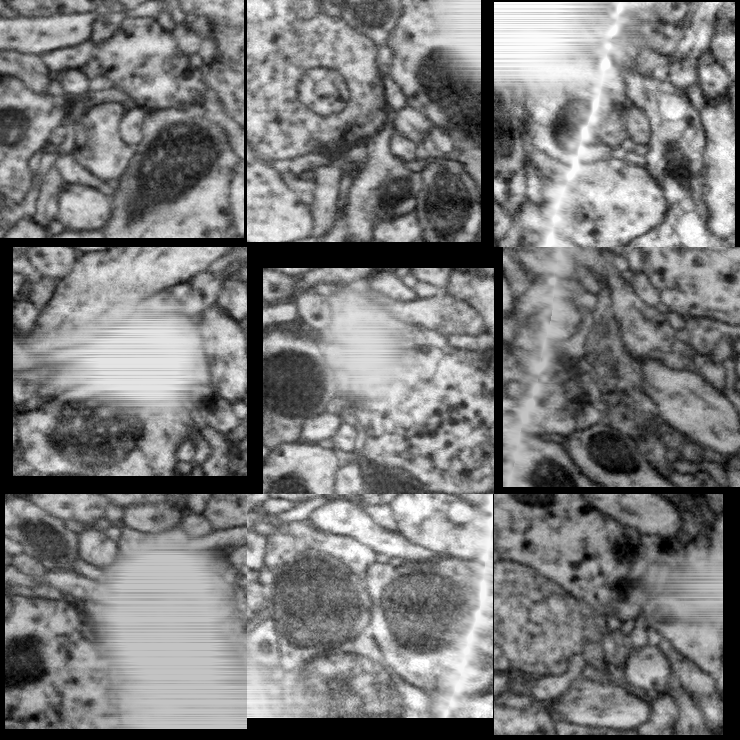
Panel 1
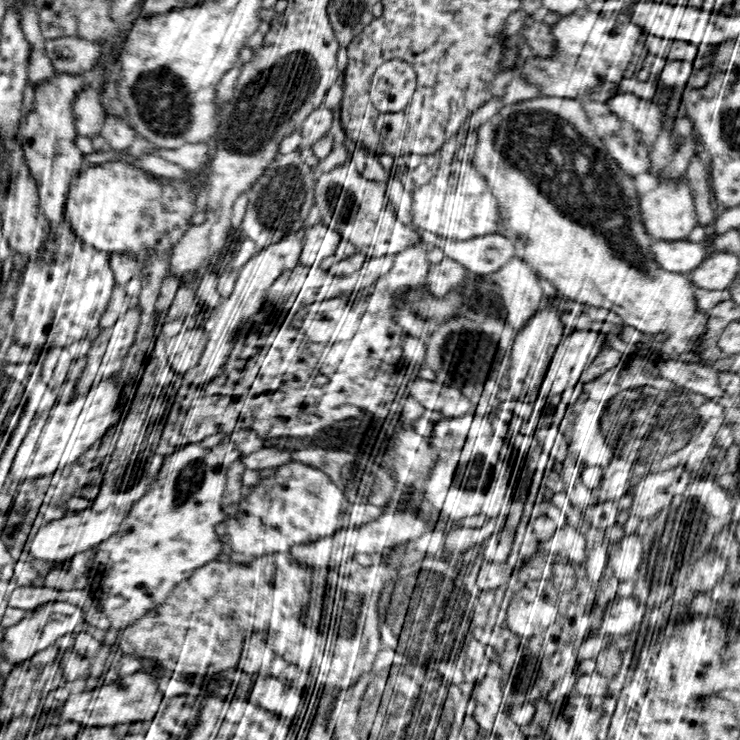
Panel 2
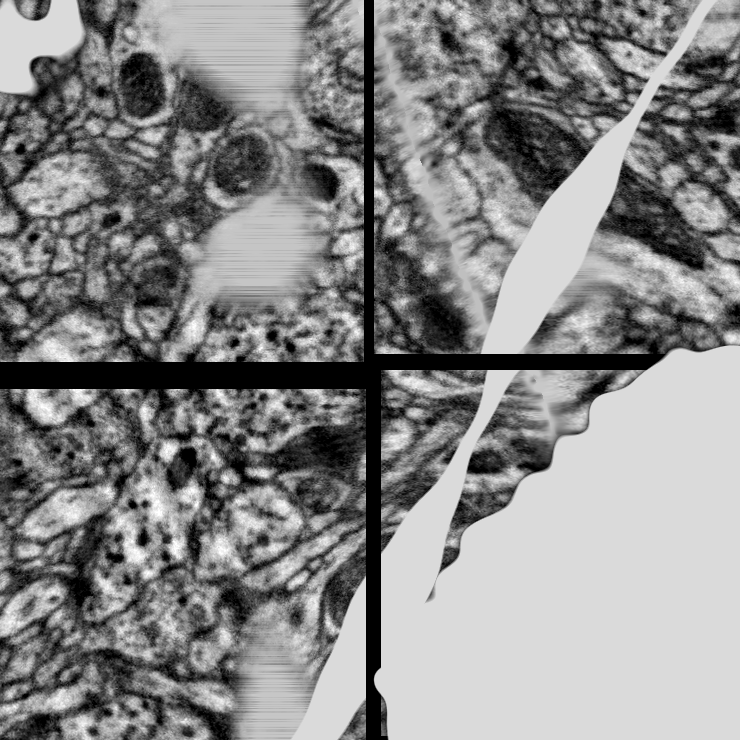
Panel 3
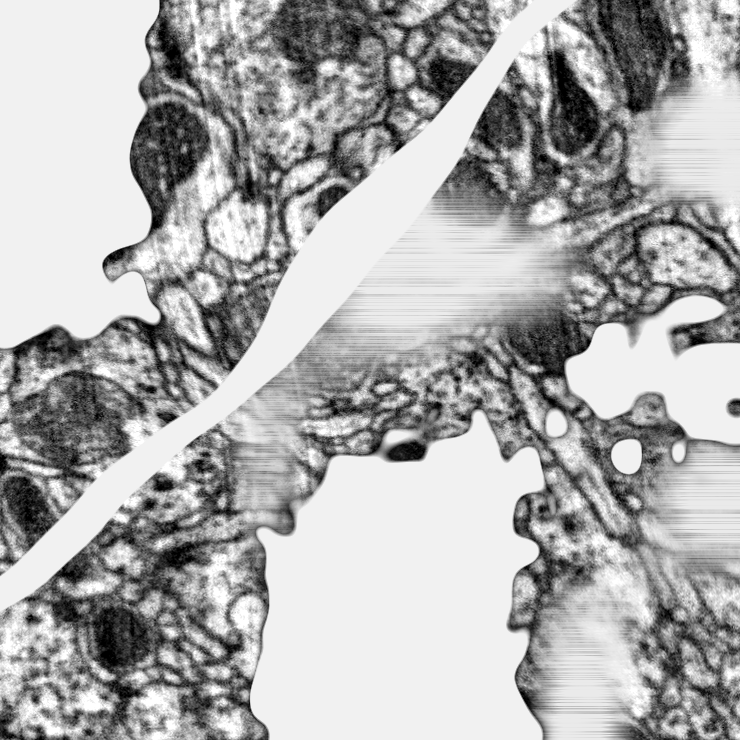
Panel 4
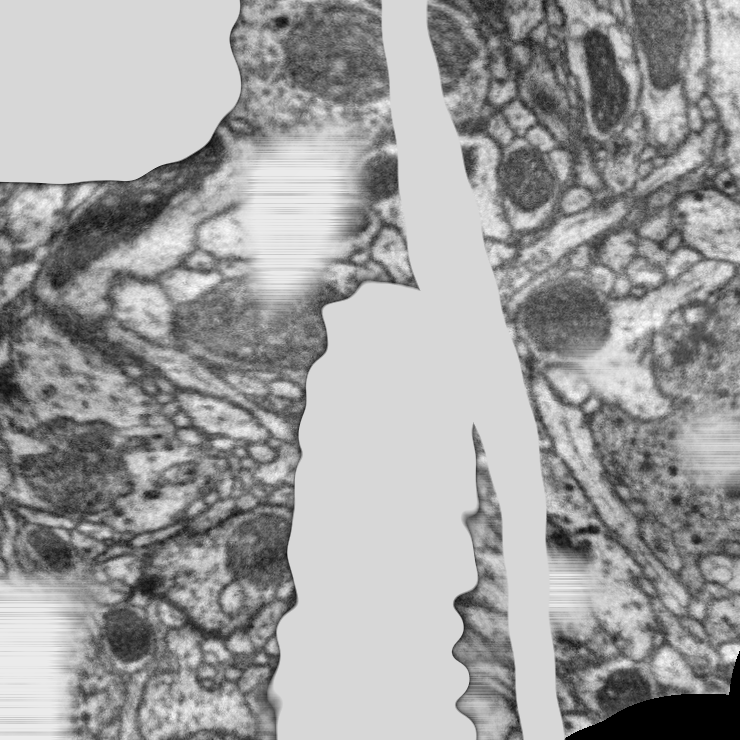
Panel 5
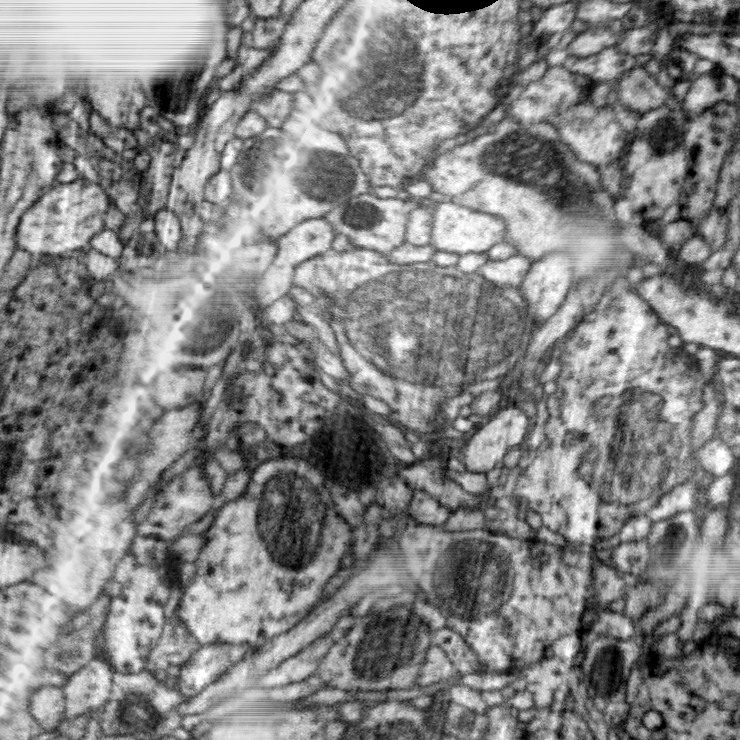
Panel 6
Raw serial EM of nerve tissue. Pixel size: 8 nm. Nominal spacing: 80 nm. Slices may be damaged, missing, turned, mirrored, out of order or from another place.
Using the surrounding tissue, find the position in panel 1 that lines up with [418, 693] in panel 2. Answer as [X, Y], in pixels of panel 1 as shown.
[333, 683]

